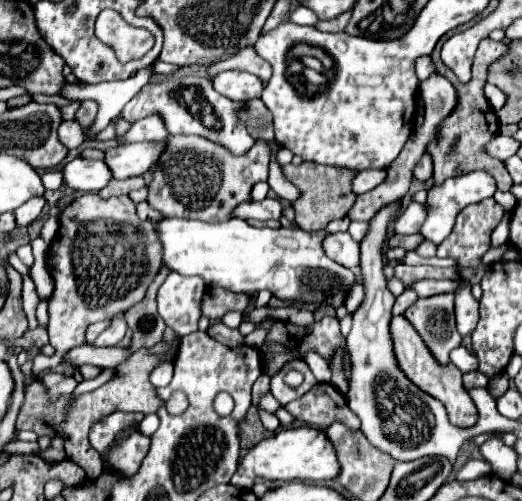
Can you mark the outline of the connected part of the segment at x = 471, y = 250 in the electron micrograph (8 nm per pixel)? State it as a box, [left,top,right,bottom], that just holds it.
[438,198,502,268]

